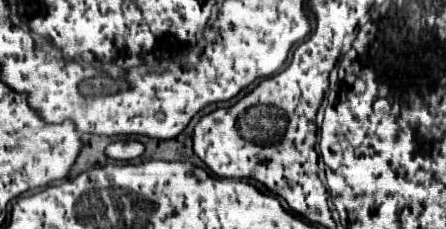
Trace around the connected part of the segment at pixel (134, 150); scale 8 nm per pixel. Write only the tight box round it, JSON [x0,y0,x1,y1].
[106,141,144,161]

